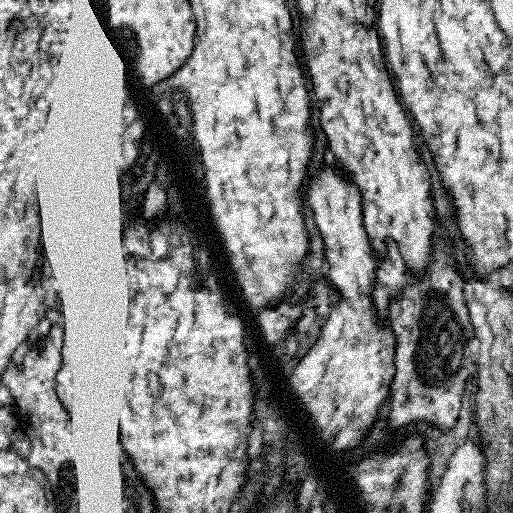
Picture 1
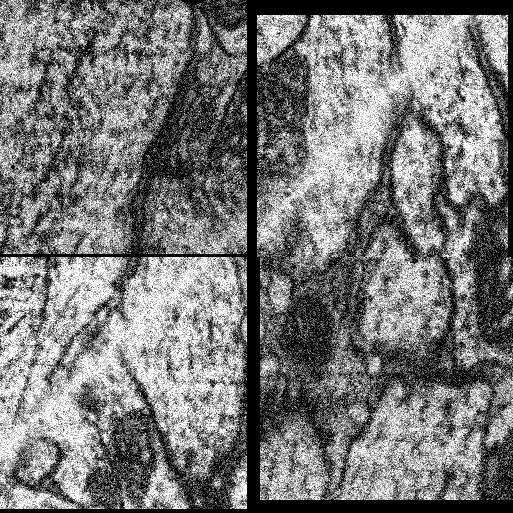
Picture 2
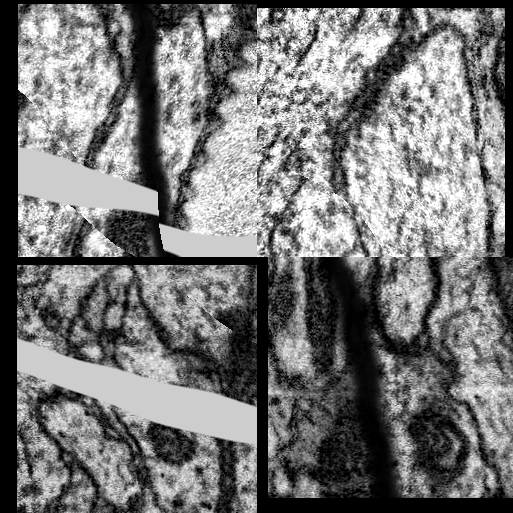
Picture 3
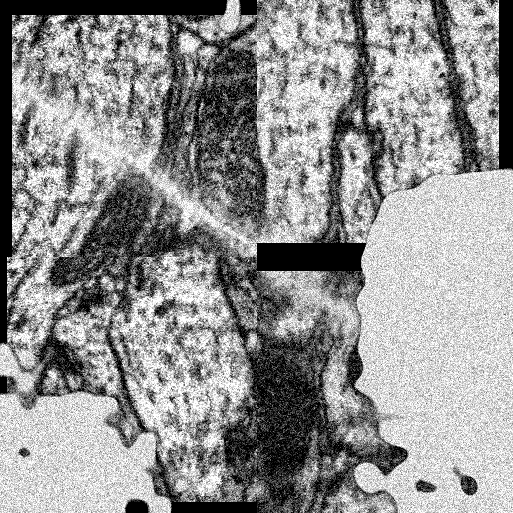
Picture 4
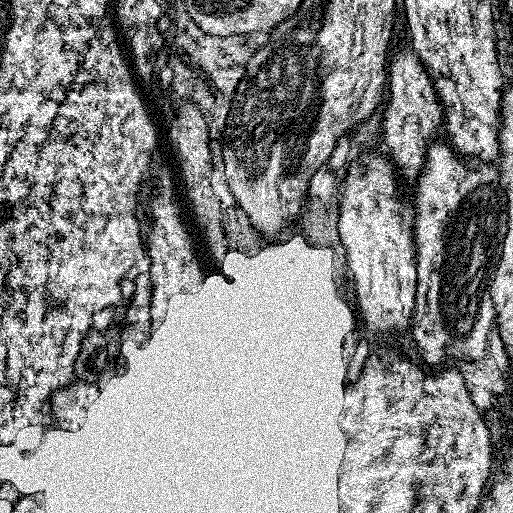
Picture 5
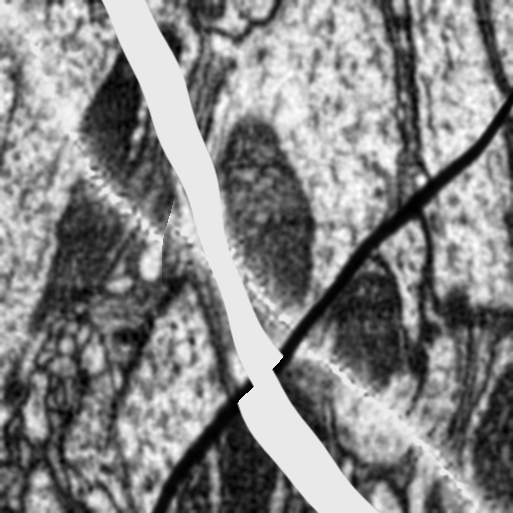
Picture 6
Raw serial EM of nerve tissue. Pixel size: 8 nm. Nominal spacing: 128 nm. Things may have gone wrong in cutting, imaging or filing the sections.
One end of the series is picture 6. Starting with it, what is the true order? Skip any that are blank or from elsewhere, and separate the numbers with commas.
6, 4, 1, 2, 5, 3

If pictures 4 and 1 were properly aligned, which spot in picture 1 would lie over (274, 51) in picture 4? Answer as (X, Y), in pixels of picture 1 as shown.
(227, 134)

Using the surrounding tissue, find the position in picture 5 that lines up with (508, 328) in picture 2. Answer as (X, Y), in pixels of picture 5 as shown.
(463, 346)

